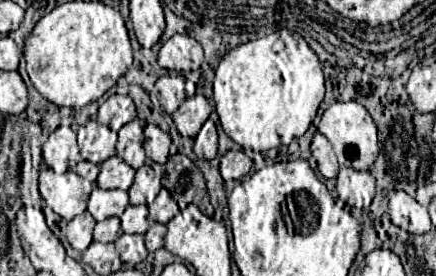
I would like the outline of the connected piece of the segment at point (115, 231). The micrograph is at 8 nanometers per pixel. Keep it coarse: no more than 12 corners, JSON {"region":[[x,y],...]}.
{"region":[[119,217],[97,223],[93,239],[113,243],[121,235]]}

